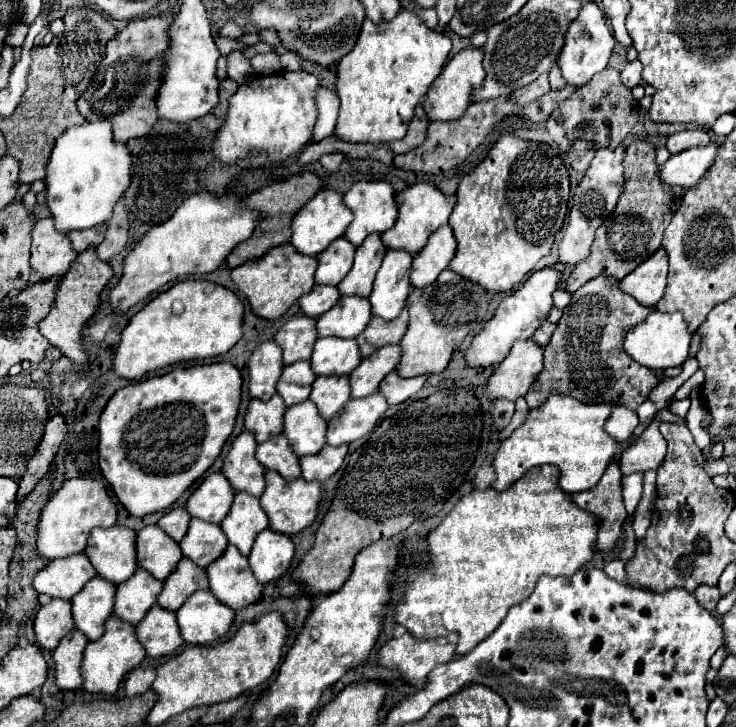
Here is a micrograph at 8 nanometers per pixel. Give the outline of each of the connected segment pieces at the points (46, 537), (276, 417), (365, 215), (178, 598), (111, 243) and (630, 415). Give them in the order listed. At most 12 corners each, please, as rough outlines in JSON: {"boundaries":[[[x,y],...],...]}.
{"boundaries":[[[67,479],[43,507],[37,553],[69,557],[117,509],[95,479]],[[281,395],[251,399],[245,429],[265,443],[283,431]],[[359,181],[343,203],[353,221],[345,239],[359,247],[397,219],[385,181]],[[181,559],[163,581],[157,605],[175,611],[207,589],[205,569]],[[115,205],[105,239],[95,247],[103,261],[115,257],[127,243],[129,219]],[[613,405],[607,431],[617,443],[633,435],[637,413]]]}

